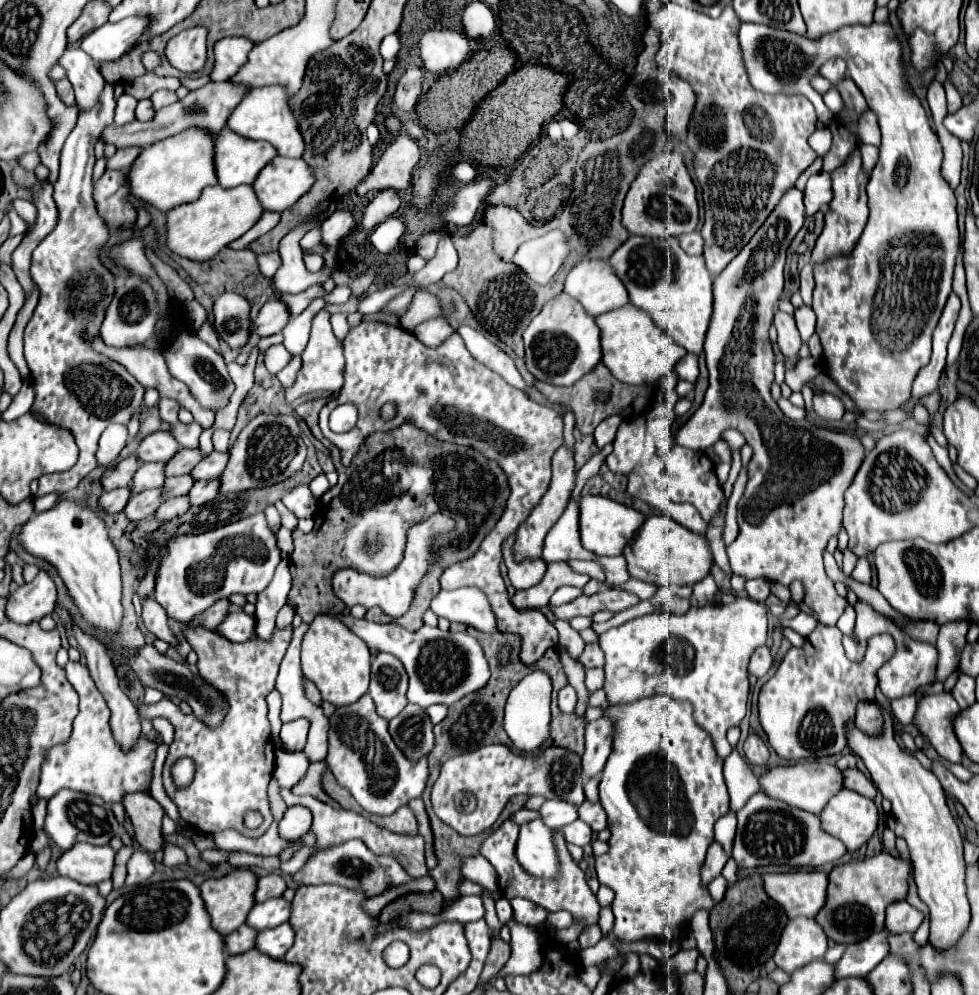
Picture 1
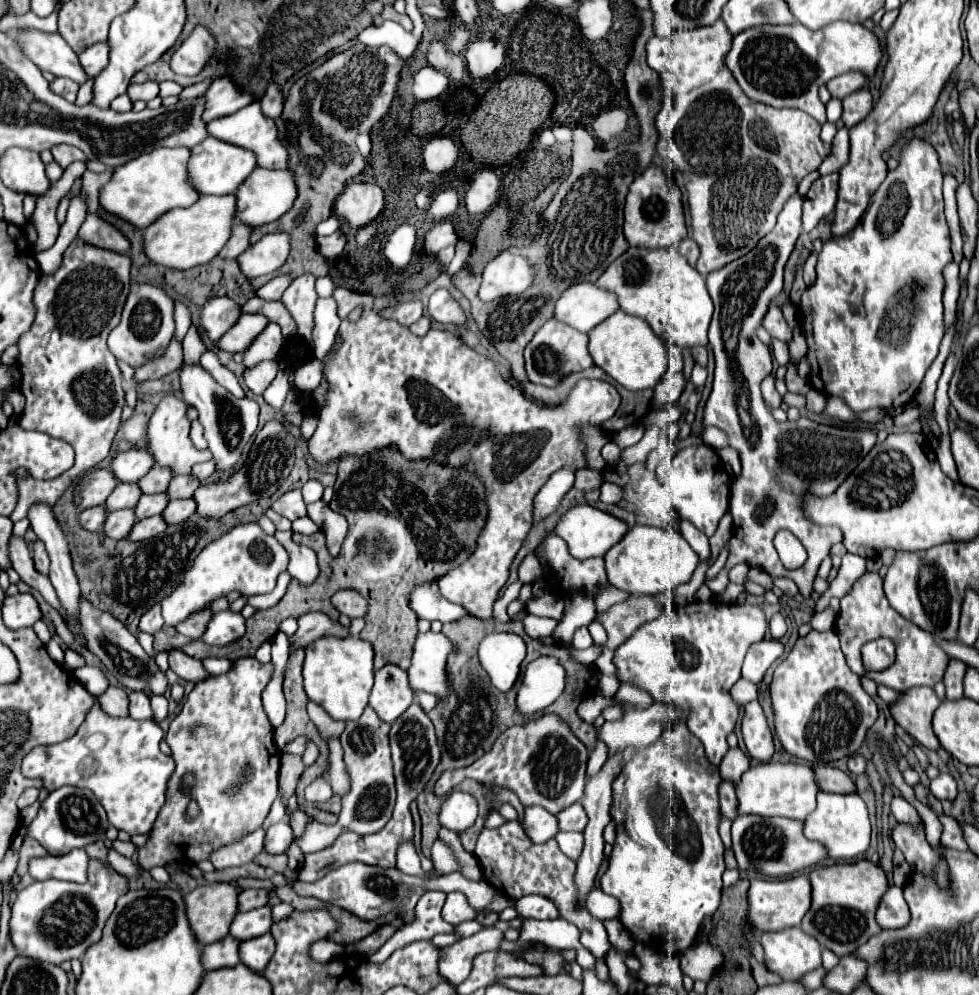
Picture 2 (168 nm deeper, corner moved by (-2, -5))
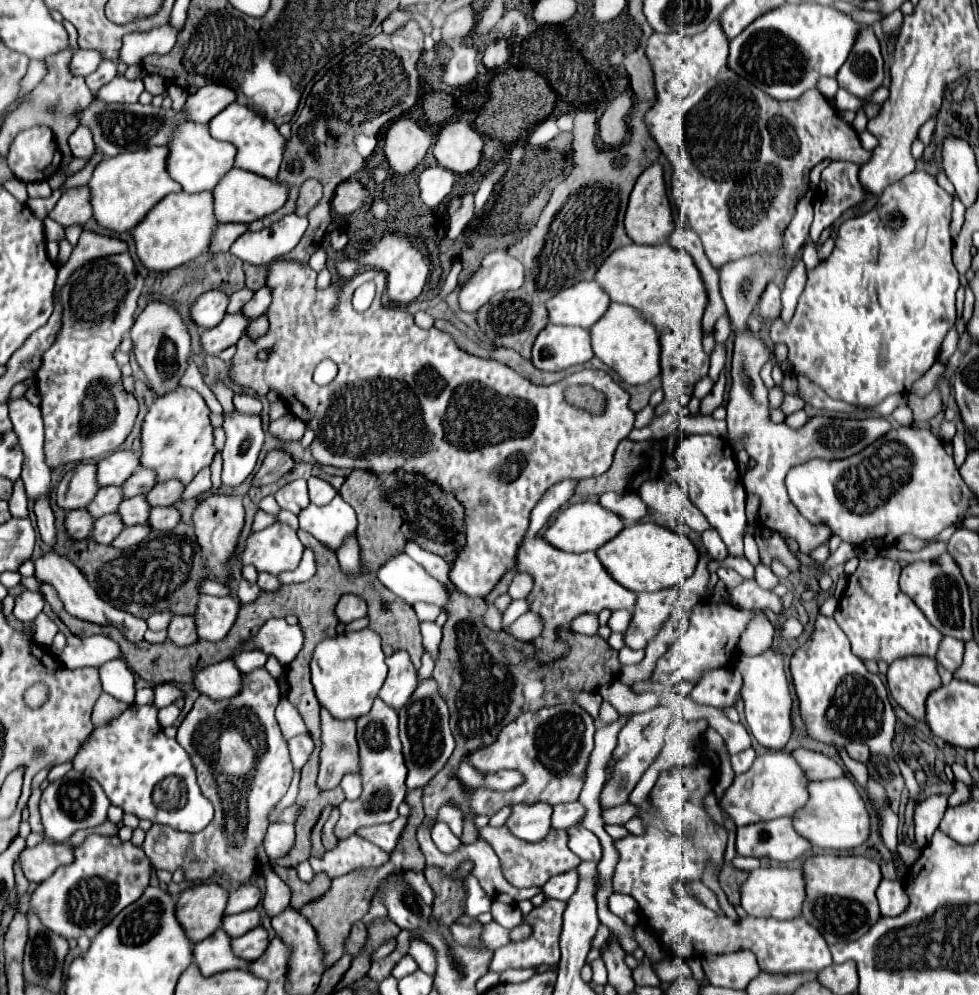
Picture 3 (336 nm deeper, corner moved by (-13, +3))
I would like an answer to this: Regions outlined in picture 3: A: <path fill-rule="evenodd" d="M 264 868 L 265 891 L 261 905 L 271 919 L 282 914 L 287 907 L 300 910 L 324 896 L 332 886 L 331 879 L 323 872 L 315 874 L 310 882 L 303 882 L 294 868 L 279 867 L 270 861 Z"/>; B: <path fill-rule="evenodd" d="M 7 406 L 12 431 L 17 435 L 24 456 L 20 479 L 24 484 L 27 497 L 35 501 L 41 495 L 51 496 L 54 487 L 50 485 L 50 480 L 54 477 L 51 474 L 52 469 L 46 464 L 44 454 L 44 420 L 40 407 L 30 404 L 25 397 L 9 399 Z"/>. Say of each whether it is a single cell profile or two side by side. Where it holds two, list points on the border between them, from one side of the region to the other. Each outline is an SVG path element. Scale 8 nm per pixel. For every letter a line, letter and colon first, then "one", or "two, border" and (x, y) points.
A: two, border (274, 865), (274, 871), (290, 890), (289, 906)
B: one

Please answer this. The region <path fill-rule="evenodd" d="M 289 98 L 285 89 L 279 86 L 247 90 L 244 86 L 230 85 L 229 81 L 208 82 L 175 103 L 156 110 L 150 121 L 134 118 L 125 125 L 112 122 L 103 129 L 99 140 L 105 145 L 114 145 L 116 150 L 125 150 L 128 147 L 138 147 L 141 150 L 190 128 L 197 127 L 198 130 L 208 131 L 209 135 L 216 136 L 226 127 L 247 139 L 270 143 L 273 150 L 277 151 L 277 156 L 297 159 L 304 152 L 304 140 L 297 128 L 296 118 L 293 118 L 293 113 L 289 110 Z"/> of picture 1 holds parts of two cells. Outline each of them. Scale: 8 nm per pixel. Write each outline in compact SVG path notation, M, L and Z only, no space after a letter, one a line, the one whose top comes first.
M229 81L208 82L203 87L190 91L184 98L175 101L175 103L156 110L153 119L150 119L150 121L139 121L134 118L125 125L116 125L112 122L103 129L99 140L104 142L105 145L114 145L116 150L125 150L128 147L138 147L141 150L153 143L162 141L162 139L167 139L194 127L197 127L198 130L208 131L211 136L216 136L219 131L222 131L223 127L226 127L233 108L247 94L248 90L244 86L233 86L230 85Z
M268 86L259 90L248 90L248 94L236 104L230 113L226 128L247 139L270 143L277 156L297 159L304 152L304 140L297 128L296 118L289 110L289 96L279 86Z

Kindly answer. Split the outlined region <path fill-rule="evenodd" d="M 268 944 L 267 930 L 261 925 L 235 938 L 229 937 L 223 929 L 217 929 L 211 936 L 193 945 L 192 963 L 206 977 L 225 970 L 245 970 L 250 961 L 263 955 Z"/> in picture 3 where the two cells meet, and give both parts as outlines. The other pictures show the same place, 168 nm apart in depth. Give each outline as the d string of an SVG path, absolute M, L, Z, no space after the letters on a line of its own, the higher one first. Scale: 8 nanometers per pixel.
M261 925L239 937L231 938L233 954L248 961L255 961L262 956L268 944L267 930Z
M217 929L211 936L205 937L205 940L194 944L192 954L192 963L206 977L225 970L245 970L251 963L233 954L231 937L223 929Z

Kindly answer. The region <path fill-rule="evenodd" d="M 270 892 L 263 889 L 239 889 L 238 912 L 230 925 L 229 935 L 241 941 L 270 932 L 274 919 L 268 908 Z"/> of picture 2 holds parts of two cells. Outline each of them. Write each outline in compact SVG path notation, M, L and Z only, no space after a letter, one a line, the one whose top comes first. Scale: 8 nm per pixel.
M239 889L238 912L249 912L261 906L267 906L270 892L263 889Z
M261 906L249 912L237 912L230 925L229 935L241 941L250 940L250 938L270 932L274 924L272 909L268 906Z

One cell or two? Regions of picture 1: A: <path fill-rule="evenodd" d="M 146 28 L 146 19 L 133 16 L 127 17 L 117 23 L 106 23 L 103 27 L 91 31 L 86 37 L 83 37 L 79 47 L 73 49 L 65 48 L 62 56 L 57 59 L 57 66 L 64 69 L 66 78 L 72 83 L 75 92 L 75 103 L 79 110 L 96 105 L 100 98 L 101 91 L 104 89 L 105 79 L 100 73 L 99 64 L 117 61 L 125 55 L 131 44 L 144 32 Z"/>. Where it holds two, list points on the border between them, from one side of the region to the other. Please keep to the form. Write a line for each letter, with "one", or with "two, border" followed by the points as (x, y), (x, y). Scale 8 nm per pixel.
A: two, border (79, 46), (88, 55), (97, 65)

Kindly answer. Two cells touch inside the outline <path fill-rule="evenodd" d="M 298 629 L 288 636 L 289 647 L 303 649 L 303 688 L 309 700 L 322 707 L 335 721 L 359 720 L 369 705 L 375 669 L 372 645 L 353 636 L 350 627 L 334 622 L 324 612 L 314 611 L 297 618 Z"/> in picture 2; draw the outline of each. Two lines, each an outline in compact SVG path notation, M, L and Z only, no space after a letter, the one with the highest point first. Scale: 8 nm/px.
M314 611L297 618L298 629L295 634L288 636L289 647L305 648L314 640L324 636L346 638L351 636L350 627L342 626L340 622L334 622L324 612Z
M324 636L303 648L303 688L309 700L322 707L335 721L359 720L369 705L375 669L372 645L357 636Z

